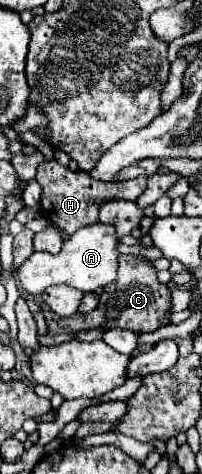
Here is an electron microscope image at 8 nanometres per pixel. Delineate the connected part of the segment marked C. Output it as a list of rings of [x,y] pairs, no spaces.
[[[121,256],[119,258],[119,276],[117,282],[105,286],[99,298],[99,306],[87,314],[73,314],[69,318],[61,318],[49,310],[49,332],[79,332],[91,328],[125,328],[133,332],[153,332],[163,324],[169,324],[167,308],[171,304],[171,296],[165,284],[157,280],[157,268],[153,268],[147,260],[139,256]]]

